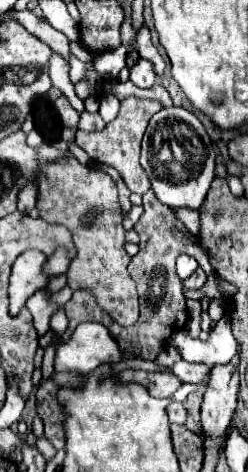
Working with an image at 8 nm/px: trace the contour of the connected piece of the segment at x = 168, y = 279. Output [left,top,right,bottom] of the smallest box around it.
[60,193,196,359]

